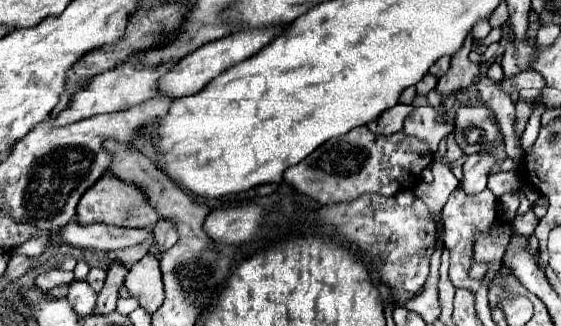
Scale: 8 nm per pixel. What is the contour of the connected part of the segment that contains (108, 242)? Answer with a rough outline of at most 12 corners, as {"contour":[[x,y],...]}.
{"contour":[[104,223],[62,227],[72,247],[116,251],[144,243],[152,229]]}

